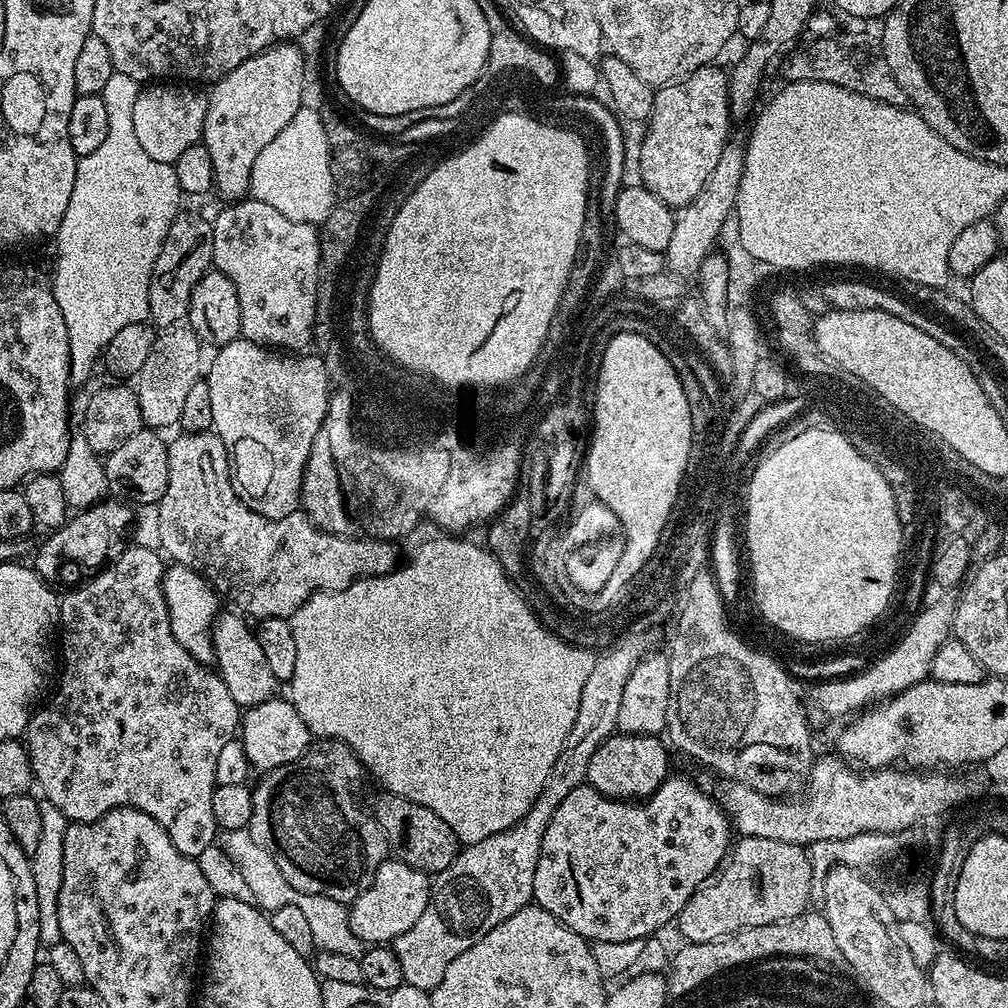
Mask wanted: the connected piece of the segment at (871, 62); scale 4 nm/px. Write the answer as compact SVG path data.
M840 30L831 36L818 36L809 41L809 44L801 43L793 47L783 57L785 81L830 82L851 92L866 94L866 98L874 98L878 102L898 105L905 103L902 86L898 86L890 70L890 62L886 62L884 45L877 37L875 40L868 32Z

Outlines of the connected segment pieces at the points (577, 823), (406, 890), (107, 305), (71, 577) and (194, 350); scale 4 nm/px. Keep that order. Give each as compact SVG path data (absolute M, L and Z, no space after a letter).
M669 775L653 796L639 802L612 800L591 786L581 786L562 798L562 806L554 810L550 826L542 834L532 898L541 908L550 910L558 922L589 942L624 943L652 938L659 928L671 920L673 923L692 895L717 875L733 840L734 828L721 801L707 796L684 776Z
M399 858L384 860L374 874L374 882L370 882L367 890L348 908L350 930L354 930L365 945L387 945L406 934L406 930L410 930L410 926L422 918L422 910L426 910L428 905L429 891L430 880L425 873L414 870Z
M114 71L106 81L106 86L100 92L102 102L106 102L106 115L110 117L108 133L106 139L102 141L102 146L94 150L94 154L86 154L76 161L76 177L74 178L74 190L70 190L70 206L66 206L66 214L62 214L60 231L56 233L54 240L56 244L56 273L50 276L52 293L58 302L58 310L62 310L62 318L66 318L66 330L70 338L70 362L72 363L72 384L78 386L92 372L92 367L98 364L101 359L104 347L118 334L118 330L123 330L125 326L131 324L143 324L149 319L148 314L148 291L150 290L150 278L152 269L156 266L156 259L162 250L164 240L168 237L170 226L174 218L182 210L182 193L178 186L178 174L175 167L166 162L158 162L158 158L150 158L146 150L142 150L142 145L138 143L137 136L134 135L134 102L138 102L138 94L142 87L141 81L128 77L126 74Z
M104 498L89 508L79 509L61 528L45 535L48 537L41 542L40 549L36 552L34 571L45 582L57 580L60 584L68 584L64 586L79 585L82 578L109 563L113 555L112 547L119 542L120 536L127 534L128 527L132 524L131 510L133 511L127 503L116 498Z
M173 326L161 331L157 335L154 346L150 350L150 358L146 358L146 366L142 366L140 375L135 381L138 406L142 410L142 418L145 425L153 430L165 430L164 428L176 428L182 418L182 405L185 404L189 391L202 378L202 364L200 368L200 348L202 341L191 327Z

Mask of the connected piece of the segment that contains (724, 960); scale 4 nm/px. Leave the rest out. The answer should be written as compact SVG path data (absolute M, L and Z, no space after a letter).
M805 910L802 915L796 915L781 923L767 923L763 926L744 928L740 932L722 936L710 942L683 943L683 947L672 960L670 972L666 974L669 995L678 997L680 994L699 991L712 979L721 977L735 968L764 960L766 957L801 956L821 963L830 960L837 961L839 950L830 922L821 911L812 911Z

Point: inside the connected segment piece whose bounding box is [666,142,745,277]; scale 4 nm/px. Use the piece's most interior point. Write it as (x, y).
(698, 225)

